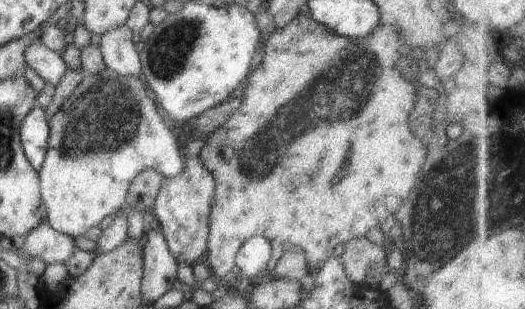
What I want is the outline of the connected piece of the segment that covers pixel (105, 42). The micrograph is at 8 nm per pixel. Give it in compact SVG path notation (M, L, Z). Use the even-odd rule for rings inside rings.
M125 25L104 32L99 39L105 66L117 74L143 80L140 54L135 50L137 34Z

